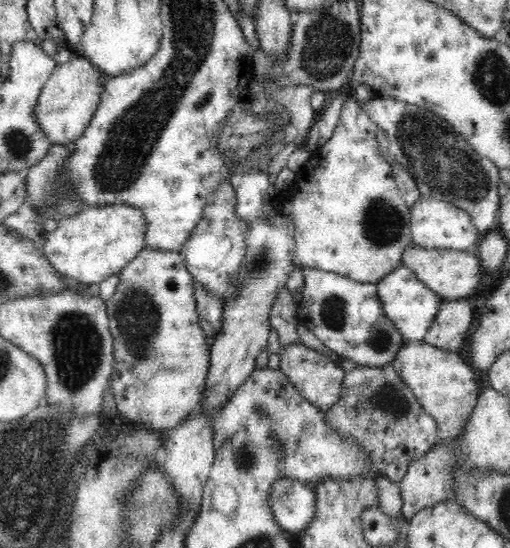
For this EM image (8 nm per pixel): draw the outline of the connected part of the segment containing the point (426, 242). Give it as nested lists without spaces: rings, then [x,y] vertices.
[[[423,197],[410,207],[410,230],[412,231],[412,244],[424,249],[477,252],[482,236],[475,228],[469,214],[458,206],[447,201]]]

